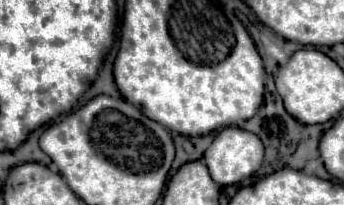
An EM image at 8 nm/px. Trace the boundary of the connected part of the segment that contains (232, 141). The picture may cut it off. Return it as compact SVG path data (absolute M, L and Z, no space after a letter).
M236 126L222 128L218 132L218 136L214 138L214 142L208 146L208 150L204 152L204 162L210 170L210 176L220 186L238 184L244 178L250 178L252 174L258 172L258 168L262 166L262 160L264 160L264 146L262 146L260 138L254 132L248 132L248 130L242 130Z

